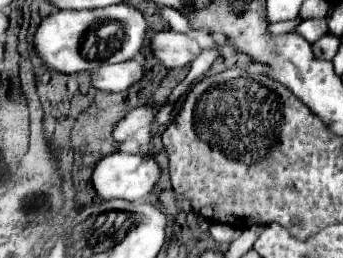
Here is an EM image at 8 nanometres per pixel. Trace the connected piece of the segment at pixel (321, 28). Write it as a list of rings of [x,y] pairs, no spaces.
[[[305,19],[299,27],[297,27],[297,33],[303,35],[309,43],[315,43],[317,39],[321,39],[323,35],[327,35],[327,23],[325,19]]]

